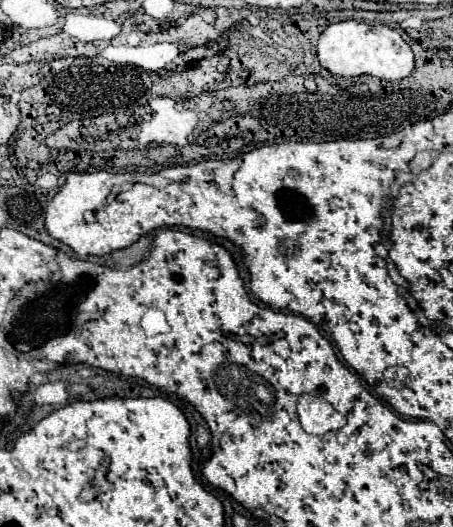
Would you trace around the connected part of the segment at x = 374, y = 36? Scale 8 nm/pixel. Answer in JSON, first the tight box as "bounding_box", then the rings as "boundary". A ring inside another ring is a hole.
{"bounding_box":[316,20,414,80],"boundary":[[[342,20],[330,24],[316,44],[318,62],[334,76],[356,78],[356,76],[376,76],[380,80],[402,80],[414,70],[414,54],[402,36],[386,24],[370,26],[358,20]]]}

